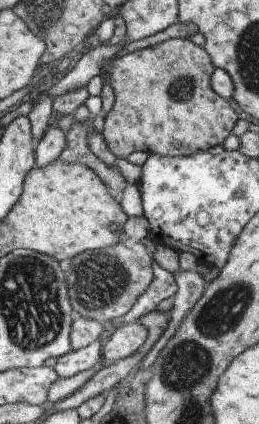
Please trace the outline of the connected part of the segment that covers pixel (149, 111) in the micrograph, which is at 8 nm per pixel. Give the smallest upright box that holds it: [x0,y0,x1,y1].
[98,39,238,159]

